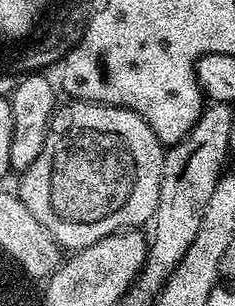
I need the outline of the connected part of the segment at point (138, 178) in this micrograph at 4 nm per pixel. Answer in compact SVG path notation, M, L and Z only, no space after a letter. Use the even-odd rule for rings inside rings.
M88 100L64 103L61 103L52 113L52 123L48 125L48 137L42 146L42 154L38 154L38 158L34 158L34 162L29 168L23 169L21 176L24 177L20 180L18 195L20 201L26 206L26 210L30 210L30 214L34 214L34 218L38 218L38 222L42 222L44 229L56 239L56 243L60 245L61 249L79 250L89 248L94 242L98 242L115 232L139 229L144 226L140 224L146 223L147 220L149 223L155 217L166 148L165 145L160 143L160 140L154 134L154 130L150 130L150 126L145 120L130 110L115 108L109 104L91 104Z

